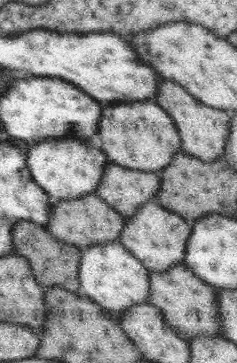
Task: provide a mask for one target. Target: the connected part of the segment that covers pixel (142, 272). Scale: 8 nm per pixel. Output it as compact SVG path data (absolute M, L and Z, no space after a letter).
M119 241L98 243L83 249L78 271L82 294L97 302L115 317L121 317L132 305L148 303L150 271Z

